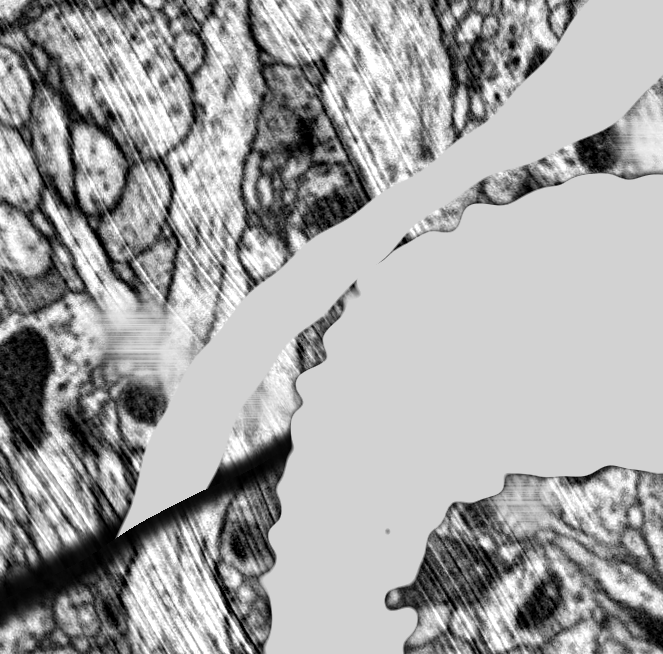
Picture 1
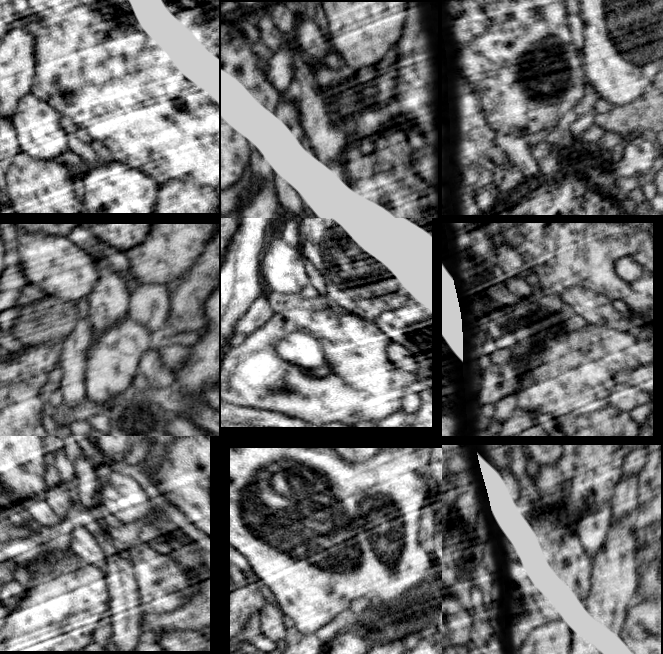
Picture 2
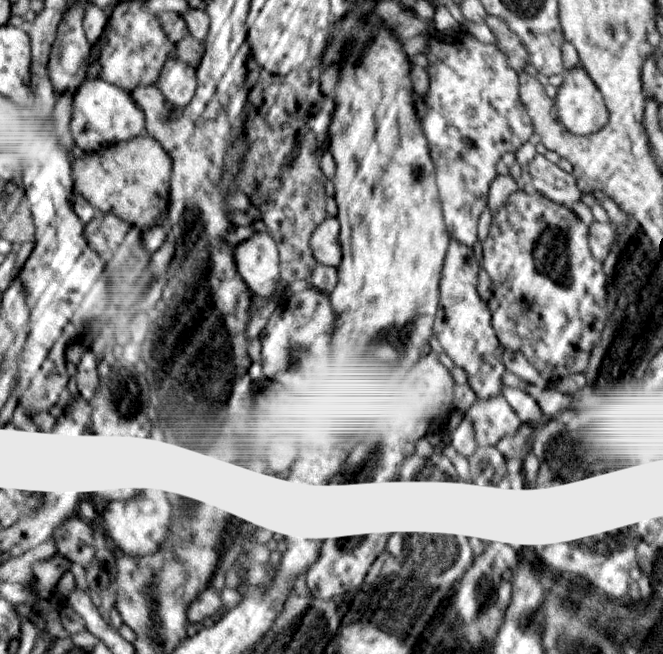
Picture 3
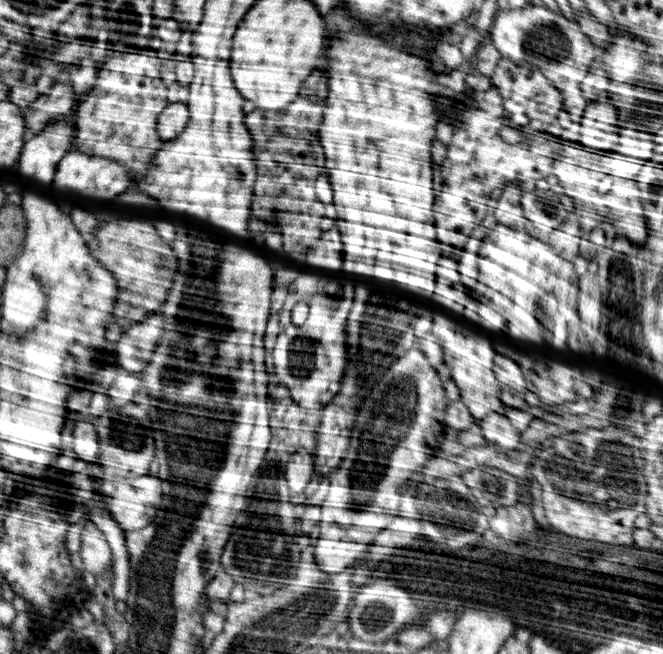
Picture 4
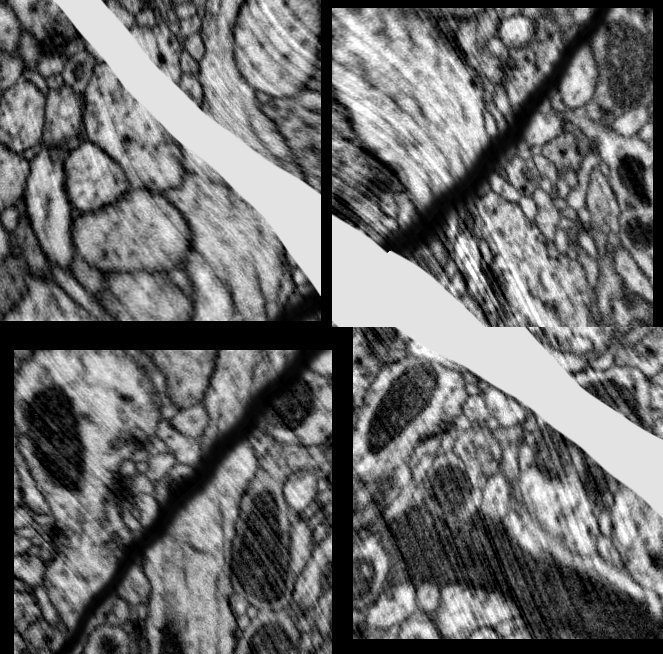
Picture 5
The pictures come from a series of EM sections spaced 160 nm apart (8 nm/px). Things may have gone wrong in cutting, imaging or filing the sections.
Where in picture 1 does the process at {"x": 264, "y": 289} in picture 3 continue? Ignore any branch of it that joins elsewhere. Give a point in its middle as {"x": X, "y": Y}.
{"x": 263, "y": 253}

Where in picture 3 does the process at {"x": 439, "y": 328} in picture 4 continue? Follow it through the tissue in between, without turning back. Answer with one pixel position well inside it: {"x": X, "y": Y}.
{"x": 463, "y": 325}

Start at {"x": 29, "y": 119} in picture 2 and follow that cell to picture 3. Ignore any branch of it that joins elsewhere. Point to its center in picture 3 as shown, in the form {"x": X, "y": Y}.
{"x": 4, "y": 56}

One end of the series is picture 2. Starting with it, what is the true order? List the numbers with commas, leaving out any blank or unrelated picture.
2, 1, 5, 4, 3

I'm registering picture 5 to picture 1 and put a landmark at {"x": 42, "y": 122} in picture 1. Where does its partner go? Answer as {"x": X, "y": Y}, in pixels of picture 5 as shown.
{"x": 50, "y": 150}

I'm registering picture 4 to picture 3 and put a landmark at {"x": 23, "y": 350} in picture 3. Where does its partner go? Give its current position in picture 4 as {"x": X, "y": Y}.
{"x": 9, "y": 392}

